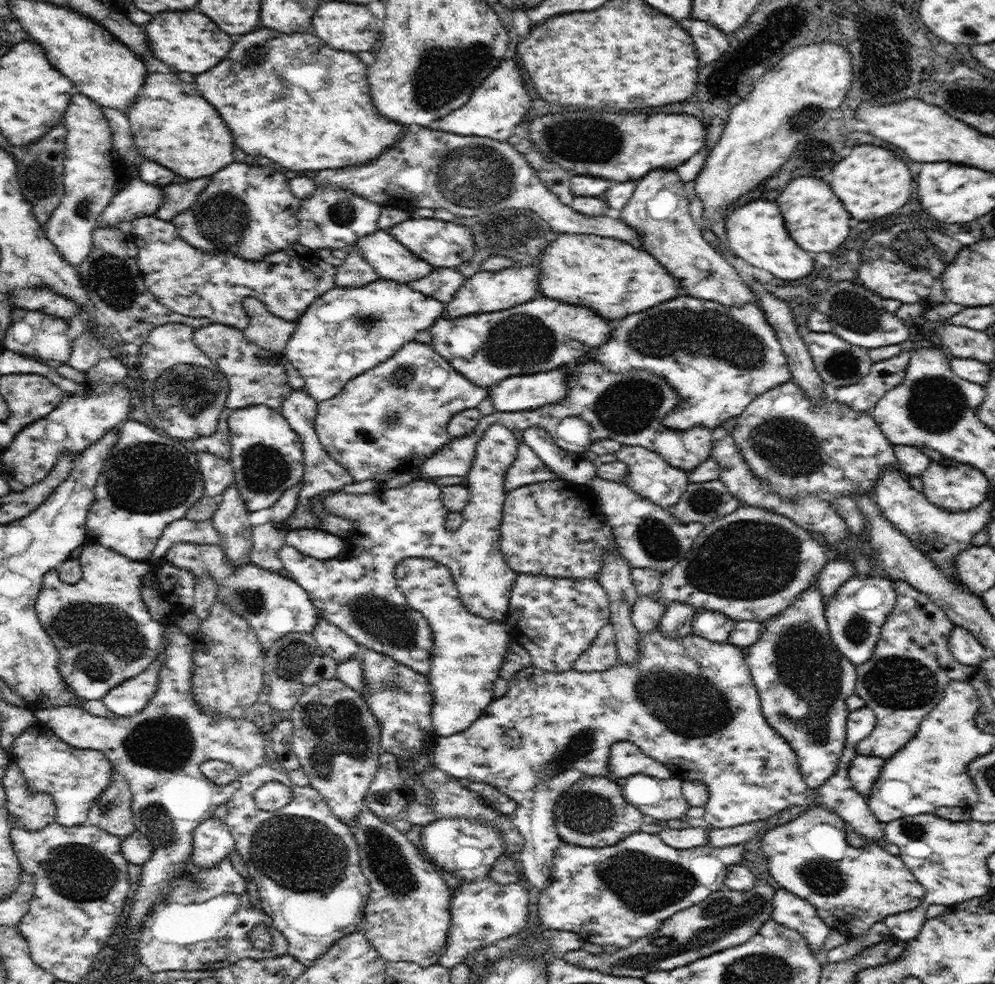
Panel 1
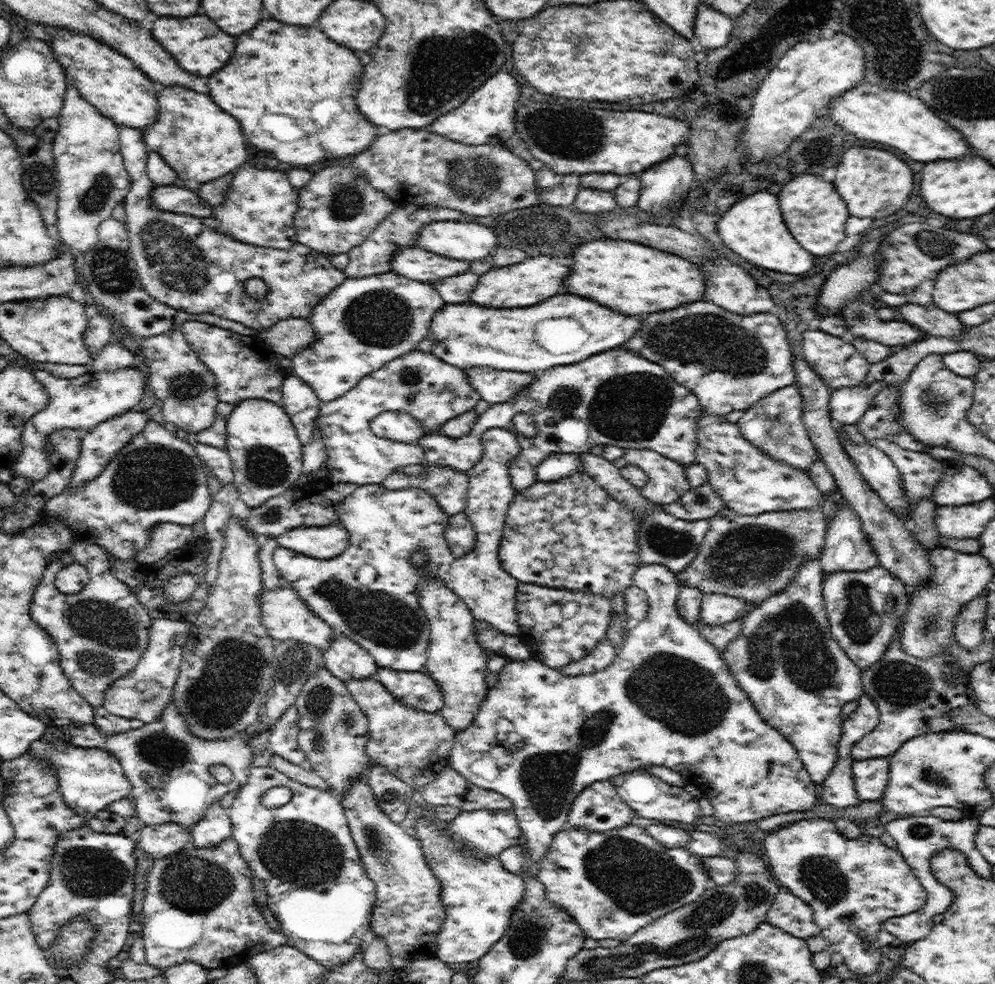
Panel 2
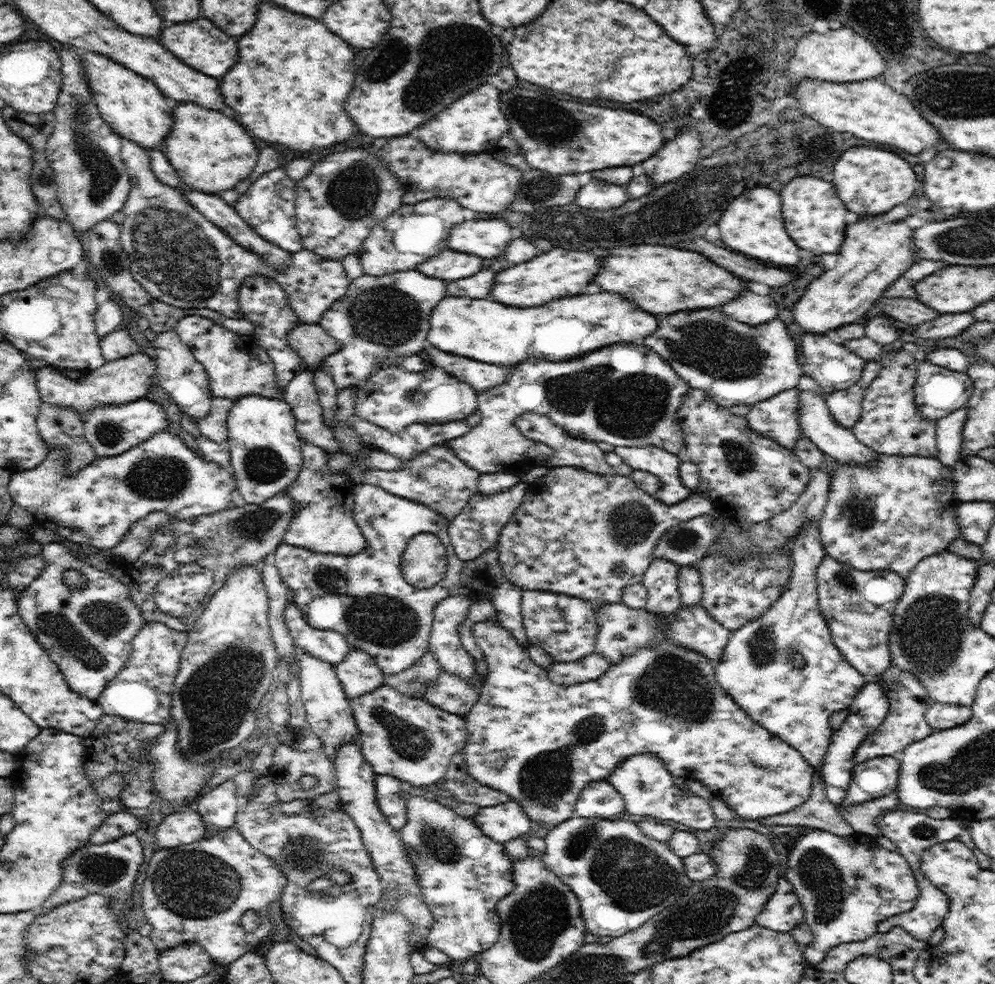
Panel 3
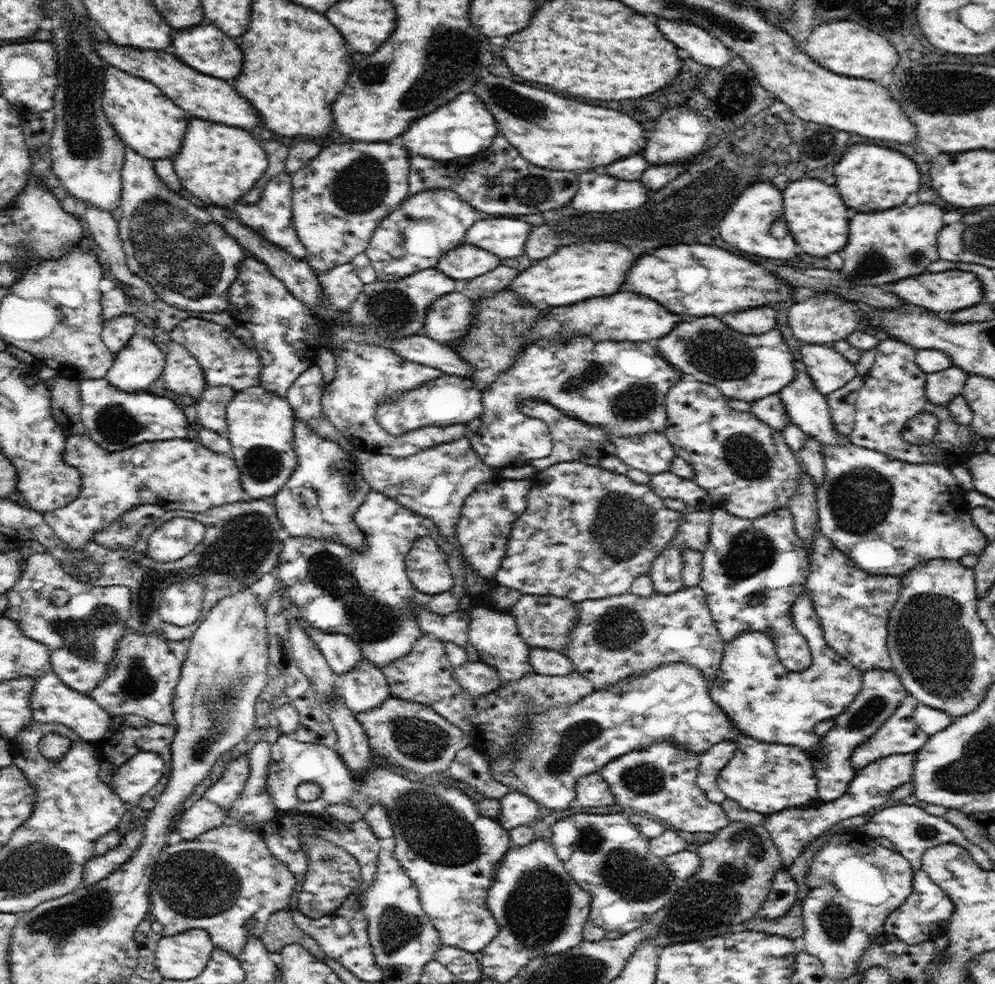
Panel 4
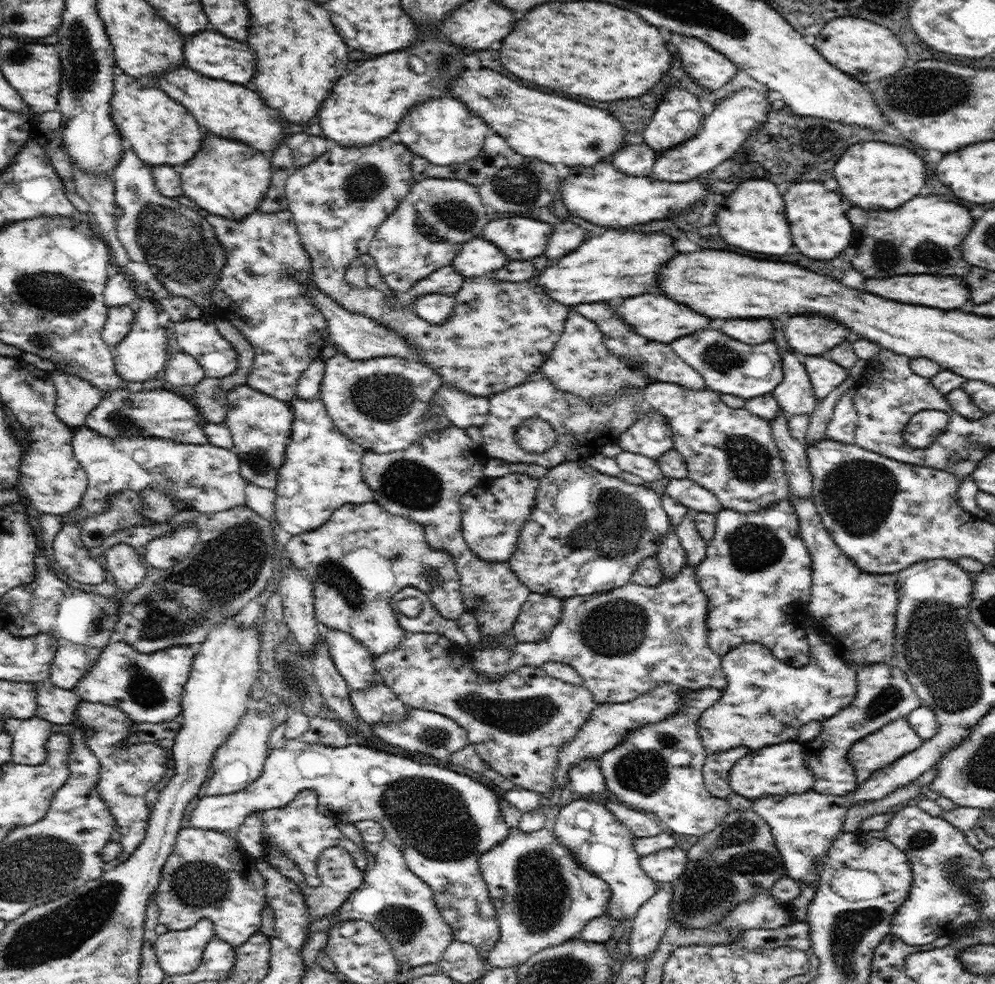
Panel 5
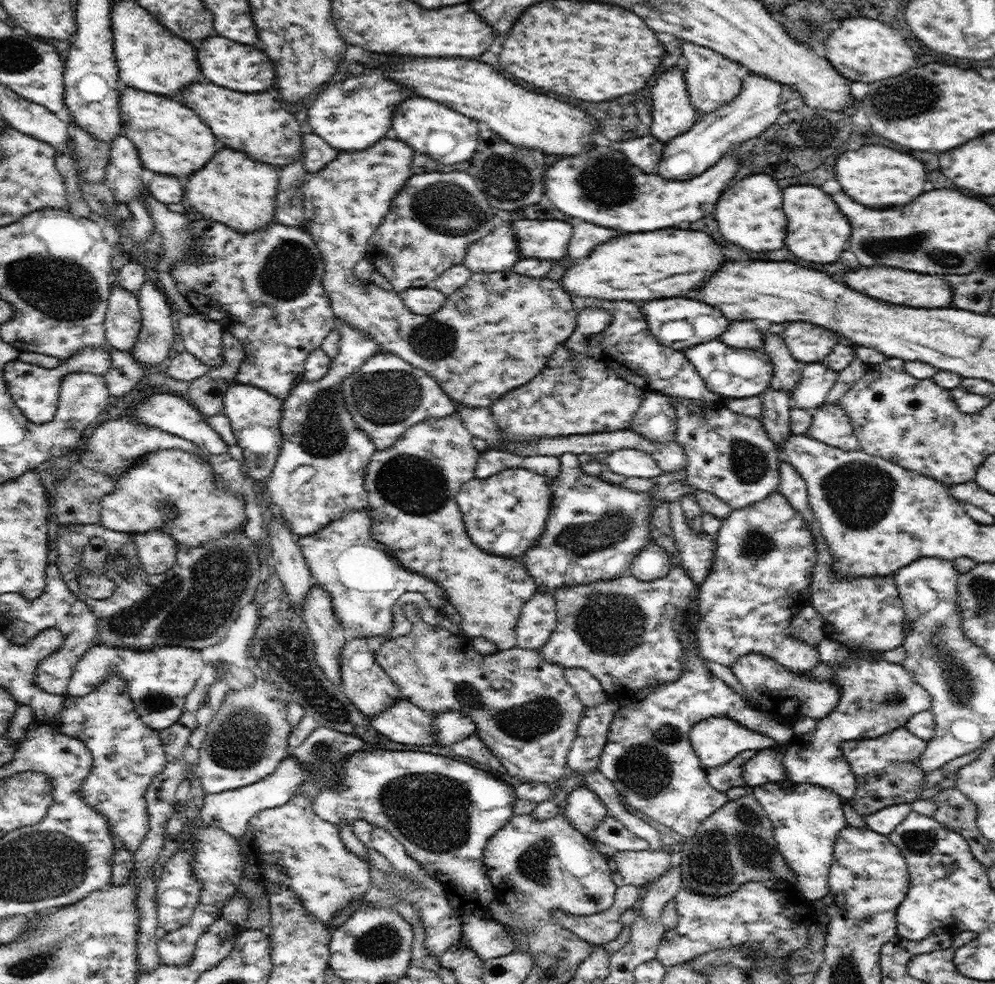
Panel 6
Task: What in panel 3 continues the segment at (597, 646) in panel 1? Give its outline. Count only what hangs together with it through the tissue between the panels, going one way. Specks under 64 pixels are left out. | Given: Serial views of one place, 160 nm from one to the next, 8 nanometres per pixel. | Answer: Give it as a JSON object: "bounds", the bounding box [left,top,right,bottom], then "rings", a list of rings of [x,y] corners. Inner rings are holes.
{"bounds":[548,652,609,686],"rings":[[[593,652],[579,661],[554,663],[549,667],[548,678],[554,684],[572,686],[600,678],[609,669],[609,662],[600,654]]]}

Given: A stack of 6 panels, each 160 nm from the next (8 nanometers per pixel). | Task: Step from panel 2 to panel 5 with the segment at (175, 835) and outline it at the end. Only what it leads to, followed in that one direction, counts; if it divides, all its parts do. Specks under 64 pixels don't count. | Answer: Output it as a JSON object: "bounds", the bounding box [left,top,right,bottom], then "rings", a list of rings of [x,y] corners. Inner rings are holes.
{"bounds":[189,738,510,958],"rings":[[[302,738],[283,739],[275,749],[269,749],[260,778],[251,782],[245,790],[234,794],[204,796],[194,808],[189,821],[192,828],[223,831],[235,836],[250,813],[284,807],[305,789],[314,790],[318,794],[317,812],[336,823],[356,823],[367,819],[380,822],[386,831],[385,838],[402,850],[411,872],[434,891],[440,916],[450,926],[455,940],[474,945],[480,956],[487,958],[500,939],[500,930],[497,912],[480,872],[479,862],[482,854],[496,848],[510,833],[500,813],[503,794],[490,790],[470,775],[438,764],[424,764],[413,757],[373,749],[355,741],[351,741],[348,746],[335,747],[310,744]]]}

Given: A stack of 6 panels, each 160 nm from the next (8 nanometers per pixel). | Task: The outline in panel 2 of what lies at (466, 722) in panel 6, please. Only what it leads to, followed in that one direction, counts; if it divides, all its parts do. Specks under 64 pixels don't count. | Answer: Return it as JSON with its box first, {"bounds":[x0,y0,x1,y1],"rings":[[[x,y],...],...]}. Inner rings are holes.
{"bounds":[344,677,457,791],"rings":[[[372,677],[351,678],[344,682],[368,718],[369,741],[365,749],[371,764],[383,764],[388,772],[416,791],[434,782],[438,773],[449,766],[457,733],[440,712],[423,713],[403,705],[380,681]]]}

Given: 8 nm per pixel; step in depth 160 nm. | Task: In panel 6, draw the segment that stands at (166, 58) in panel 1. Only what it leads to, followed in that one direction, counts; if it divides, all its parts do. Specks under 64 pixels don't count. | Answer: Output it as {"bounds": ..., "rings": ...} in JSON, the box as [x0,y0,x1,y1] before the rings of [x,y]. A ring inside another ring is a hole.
{"bounds":[198,36,274,93],"rings":[[[210,36],[202,42],[202,48],[198,48],[198,64],[202,68],[202,74],[211,83],[226,86],[230,90],[256,93],[274,88],[274,64],[256,46],[246,46],[240,42],[230,42],[228,38]]]}

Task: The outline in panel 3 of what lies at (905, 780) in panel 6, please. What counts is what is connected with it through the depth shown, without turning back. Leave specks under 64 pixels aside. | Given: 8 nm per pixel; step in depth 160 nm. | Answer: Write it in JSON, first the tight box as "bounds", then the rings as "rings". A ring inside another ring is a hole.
{"bounds":[855,664,934,763],"rings":[[[891,664],[889,669],[876,678],[882,686],[885,685],[889,698],[889,711],[881,726],[873,730],[862,744],[857,748],[855,762],[861,763],[876,757],[886,755],[898,756],[912,742],[918,742],[933,732],[926,722],[925,712],[934,702],[929,697],[927,689],[909,670],[902,670],[899,666]]]}

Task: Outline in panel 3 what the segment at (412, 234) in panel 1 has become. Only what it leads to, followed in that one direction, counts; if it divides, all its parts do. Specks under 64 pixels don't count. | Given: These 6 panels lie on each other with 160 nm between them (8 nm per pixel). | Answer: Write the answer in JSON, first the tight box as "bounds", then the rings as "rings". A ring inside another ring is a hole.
{"bounds":[445,220,512,258],"rings":[[[468,220],[455,224],[445,247],[484,258],[504,255],[512,240],[512,227],[504,220]]]}

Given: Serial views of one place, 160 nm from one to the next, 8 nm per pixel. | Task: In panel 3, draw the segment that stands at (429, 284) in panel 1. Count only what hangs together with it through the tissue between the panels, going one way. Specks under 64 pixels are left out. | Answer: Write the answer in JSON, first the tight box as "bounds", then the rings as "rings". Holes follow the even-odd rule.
{"bounds":[445,268,496,299],"rings":[[[483,268],[472,276],[461,278],[460,280],[445,281],[447,295],[488,299],[496,275],[496,271]]]}

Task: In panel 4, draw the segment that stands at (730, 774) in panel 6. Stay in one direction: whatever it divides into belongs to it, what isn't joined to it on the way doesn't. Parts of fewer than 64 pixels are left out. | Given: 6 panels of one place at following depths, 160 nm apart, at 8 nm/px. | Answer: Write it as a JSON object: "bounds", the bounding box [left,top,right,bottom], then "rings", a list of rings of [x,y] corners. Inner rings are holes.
{"bounds":[696,741,738,804],"rings":[[[736,741],[717,742],[701,754],[699,773],[696,777],[698,788],[704,790],[710,802],[721,804],[726,796],[718,789],[717,780],[720,771],[731,761],[738,748]]]}

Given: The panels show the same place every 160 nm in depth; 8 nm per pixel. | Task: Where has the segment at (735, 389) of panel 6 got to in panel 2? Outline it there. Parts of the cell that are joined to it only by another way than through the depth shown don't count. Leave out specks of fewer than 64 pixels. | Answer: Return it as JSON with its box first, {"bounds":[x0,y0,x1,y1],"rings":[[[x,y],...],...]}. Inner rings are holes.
{"bounds":[624,302,796,416],"rings":[[[694,302],[694,304],[680,306],[680,308],[676,308],[676,310],[654,312],[650,314],[648,318],[640,320],[640,329],[638,329],[636,334],[630,338],[630,341],[624,343],[624,348],[626,348],[630,354],[638,353],[643,358],[647,358],[652,362],[657,362],[659,365],[662,365],[678,384],[690,389],[698,397],[701,410],[704,414],[712,413],[724,416],[725,414],[728,414],[728,412],[732,412],[732,410],[745,411],[749,406],[752,406],[761,398],[772,394],[775,390],[791,386],[796,382],[796,372],[794,372],[795,356],[792,353],[792,348],[790,348],[786,330],[784,329],[784,326],[780,324],[780,320],[778,320],[774,314],[769,313],[743,316],[724,310],[713,302]]]}

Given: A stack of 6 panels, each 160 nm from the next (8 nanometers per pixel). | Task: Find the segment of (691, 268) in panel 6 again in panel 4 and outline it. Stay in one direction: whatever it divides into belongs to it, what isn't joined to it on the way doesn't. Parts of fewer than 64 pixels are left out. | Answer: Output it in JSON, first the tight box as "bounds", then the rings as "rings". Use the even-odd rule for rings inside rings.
{"bounds":[508,242,638,308],"rings":[[[584,242],[562,246],[556,254],[538,260],[509,284],[508,289],[513,290],[523,301],[543,308],[562,308],[592,298],[592,296],[610,296],[622,288],[630,266],[636,262],[638,254],[634,256],[630,248],[616,244],[616,242]]]}

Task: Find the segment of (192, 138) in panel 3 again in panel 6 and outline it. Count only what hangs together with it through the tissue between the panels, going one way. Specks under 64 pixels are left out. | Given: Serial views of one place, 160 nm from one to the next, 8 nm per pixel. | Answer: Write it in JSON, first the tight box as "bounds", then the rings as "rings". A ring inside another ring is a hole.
{"bounds":[183,146,279,233],"rings":[[[223,146],[220,152],[198,170],[190,180],[183,181],[185,203],[204,217],[214,219],[242,233],[266,228],[275,222],[276,193],[279,168],[250,158],[241,150]]]}

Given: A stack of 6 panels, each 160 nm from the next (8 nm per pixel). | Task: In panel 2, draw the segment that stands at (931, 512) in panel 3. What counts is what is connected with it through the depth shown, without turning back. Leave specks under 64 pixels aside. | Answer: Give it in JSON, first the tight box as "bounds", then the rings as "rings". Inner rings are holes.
{"bounds":[819,439,942,576],"rings":[[[878,439],[873,445],[882,449],[899,468],[903,480],[903,491],[913,516],[915,506],[921,500],[933,498],[934,487],[942,478],[942,461],[935,459],[926,451],[906,450],[884,439]],[[846,502],[844,507],[839,507],[829,521],[819,559],[825,576],[839,572],[868,570],[879,565],[878,555],[869,543],[866,531],[850,503]]]}

